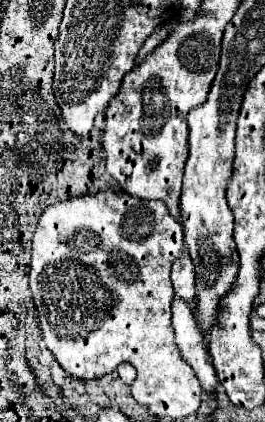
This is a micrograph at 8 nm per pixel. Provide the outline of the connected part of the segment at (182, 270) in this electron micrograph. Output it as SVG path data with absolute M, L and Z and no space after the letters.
M184 252L174 264L172 264L172 284L176 294L186 300L192 308L196 308L196 280L194 280L194 264Z

